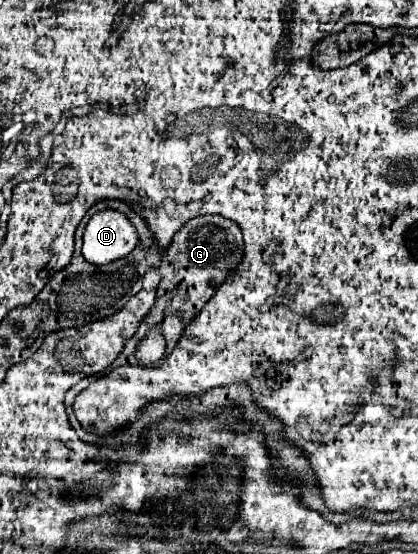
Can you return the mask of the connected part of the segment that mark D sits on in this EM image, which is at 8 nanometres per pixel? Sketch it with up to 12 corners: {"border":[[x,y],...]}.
{"border":[[120,210],[96,212],[82,254],[92,264],[124,258],[138,244]]}

